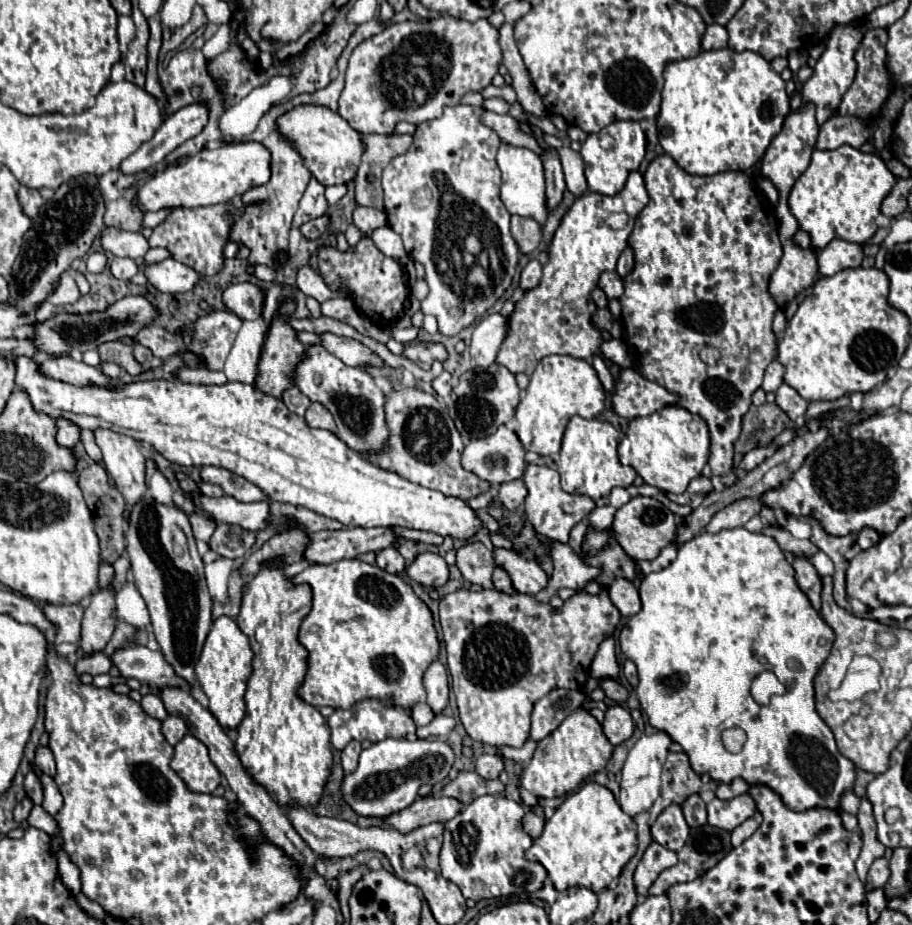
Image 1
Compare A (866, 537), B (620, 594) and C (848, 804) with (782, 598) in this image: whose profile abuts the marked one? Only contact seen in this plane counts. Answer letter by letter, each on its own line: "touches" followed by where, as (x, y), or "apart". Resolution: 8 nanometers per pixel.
A: apart
B: touches (641, 604)
C: touches (840, 797)

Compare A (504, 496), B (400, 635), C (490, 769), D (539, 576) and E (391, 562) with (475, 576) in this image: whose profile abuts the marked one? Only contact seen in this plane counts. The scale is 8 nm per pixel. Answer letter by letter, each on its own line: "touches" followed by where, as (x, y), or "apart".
A: apart
B: apart
C: apart
D: touches (493, 558)
E: apart

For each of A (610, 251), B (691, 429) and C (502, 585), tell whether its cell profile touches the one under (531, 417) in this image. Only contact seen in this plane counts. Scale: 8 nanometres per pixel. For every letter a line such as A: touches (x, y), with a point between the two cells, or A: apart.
A: touches (560, 354)
B: apart
C: apart

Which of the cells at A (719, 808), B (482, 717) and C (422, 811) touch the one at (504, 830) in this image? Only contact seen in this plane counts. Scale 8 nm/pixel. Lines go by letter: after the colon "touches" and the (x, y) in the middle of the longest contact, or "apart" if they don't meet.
A: apart
B: apart
C: touches (454, 815)

